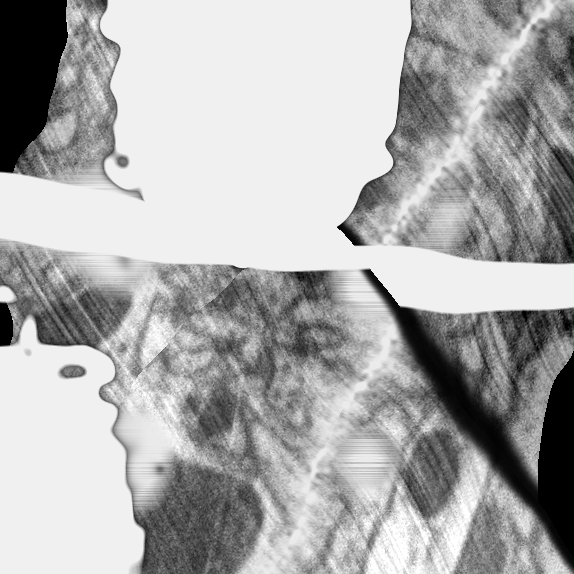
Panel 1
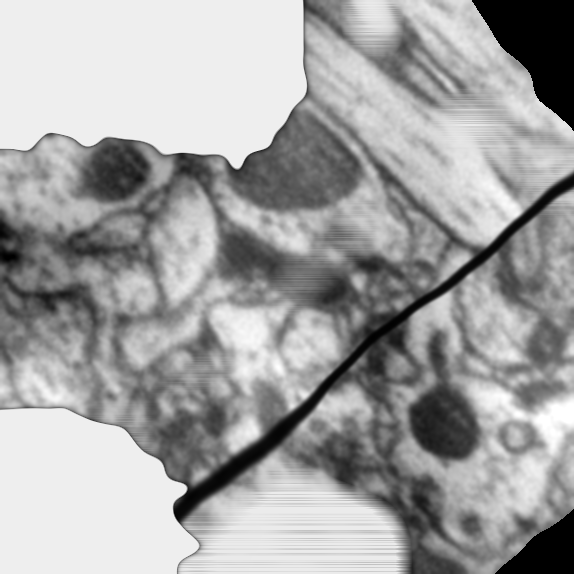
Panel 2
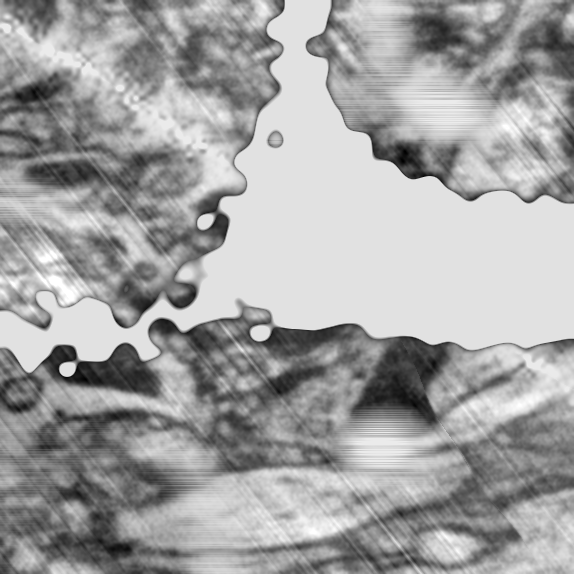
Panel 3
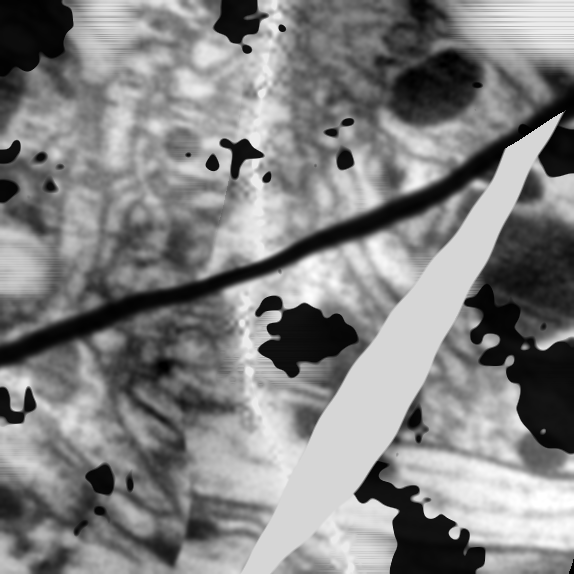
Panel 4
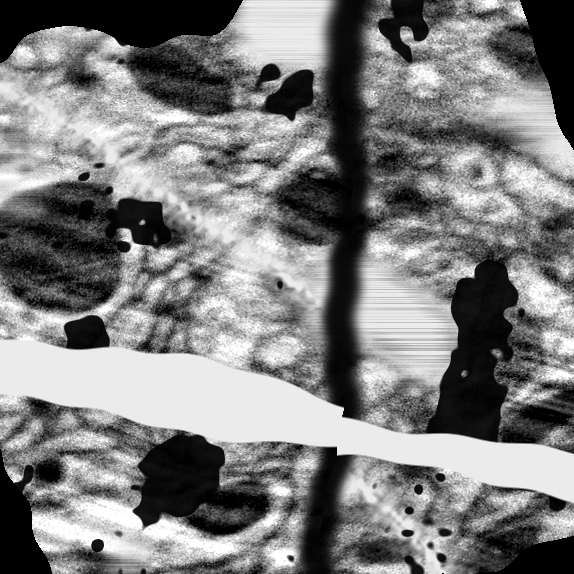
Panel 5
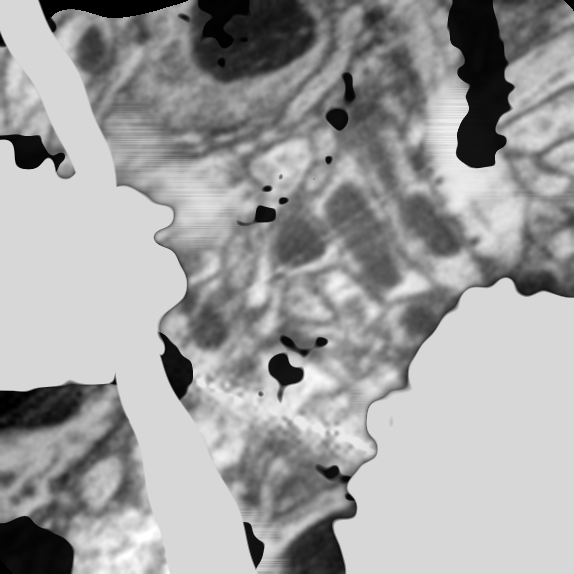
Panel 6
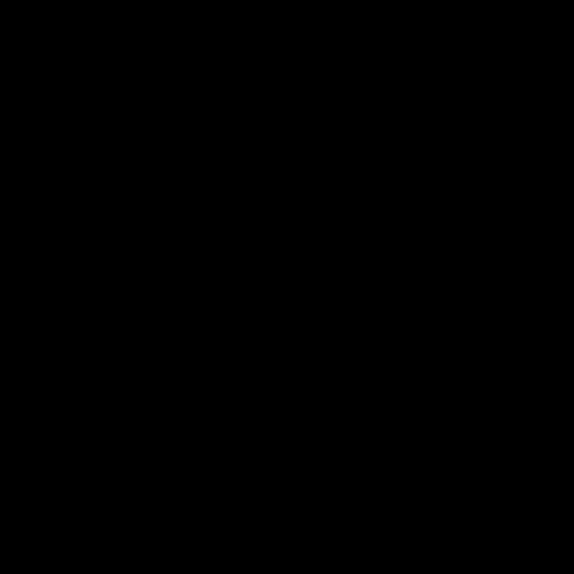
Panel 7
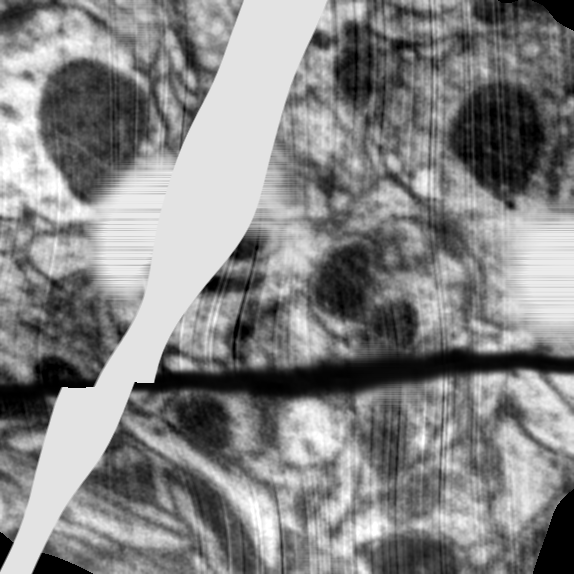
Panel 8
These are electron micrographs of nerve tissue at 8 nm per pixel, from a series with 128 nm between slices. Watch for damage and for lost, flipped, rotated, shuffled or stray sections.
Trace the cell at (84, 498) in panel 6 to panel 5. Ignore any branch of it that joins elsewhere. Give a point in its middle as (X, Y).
(128, 332)

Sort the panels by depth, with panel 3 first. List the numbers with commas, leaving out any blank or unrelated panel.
3, 2, 4, 1, 5, 8, 6

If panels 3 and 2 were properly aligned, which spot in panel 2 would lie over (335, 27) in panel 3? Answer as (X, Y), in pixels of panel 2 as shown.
(69, 398)

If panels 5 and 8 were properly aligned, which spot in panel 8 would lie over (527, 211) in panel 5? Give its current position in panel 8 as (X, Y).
(510, 392)

